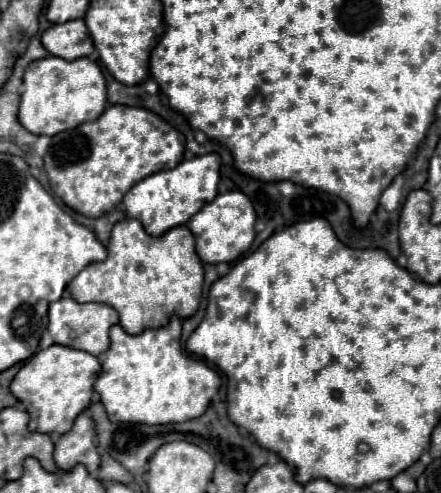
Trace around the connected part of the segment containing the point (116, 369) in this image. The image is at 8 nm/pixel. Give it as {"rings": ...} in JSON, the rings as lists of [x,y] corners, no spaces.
{"rings":[[[175,316],[171,318],[169,326],[157,330],[145,330],[143,334],[137,336],[127,334],[119,324],[115,324],[109,332],[109,338],[111,338],[109,350],[99,356],[101,374],[95,382],[95,392],[101,396],[101,402],[111,422],[149,424],[149,426],[187,422],[199,418],[207,410],[211,398],[217,394],[221,386],[221,378],[213,368],[209,368],[203,360],[193,360],[191,356],[181,352],[181,320]]]}

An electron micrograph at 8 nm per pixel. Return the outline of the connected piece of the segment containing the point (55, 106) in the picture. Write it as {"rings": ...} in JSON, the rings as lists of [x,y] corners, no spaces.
{"rings":[[[57,56],[33,60],[23,76],[23,92],[19,102],[19,124],[37,136],[55,136],[83,122],[93,122],[103,114],[107,104],[107,86],[97,62],[79,58],[67,62]]]}

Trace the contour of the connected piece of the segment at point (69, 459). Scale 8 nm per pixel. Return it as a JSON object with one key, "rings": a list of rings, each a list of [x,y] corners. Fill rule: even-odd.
{"rings":[[[79,414],[73,428],[65,432],[55,444],[55,466],[59,470],[71,470],[77,464],[85,464],[91,474],[99,468],[95,424],[85,414]]]}

